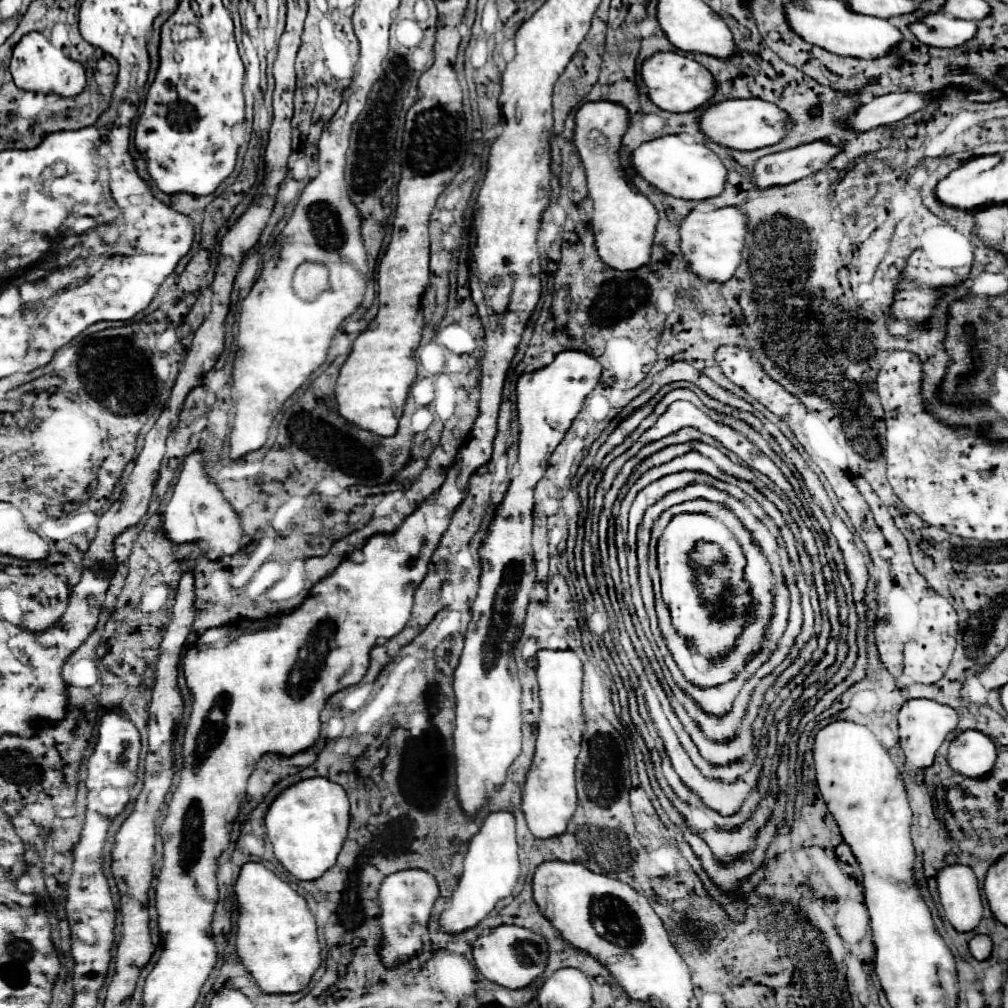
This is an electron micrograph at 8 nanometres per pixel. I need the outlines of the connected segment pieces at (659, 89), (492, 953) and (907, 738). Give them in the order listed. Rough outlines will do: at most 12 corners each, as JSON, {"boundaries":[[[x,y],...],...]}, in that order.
{"boundaries":[[[679,52],[641,66],[649,100],[691,112],[715,92],[711,72]],[[497,926],[475,940],[487,980],[517,990],[545,970],[547,944]],[[917,698],[899,710],[909,770],[933,766],[957,726],[951,706]]]}

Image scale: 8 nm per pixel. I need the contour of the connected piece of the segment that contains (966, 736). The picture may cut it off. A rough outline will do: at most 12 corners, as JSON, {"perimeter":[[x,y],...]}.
{"perimeter":[[979,730],[949,746],[949,766],[971,778],[987,776],[995,744]]}

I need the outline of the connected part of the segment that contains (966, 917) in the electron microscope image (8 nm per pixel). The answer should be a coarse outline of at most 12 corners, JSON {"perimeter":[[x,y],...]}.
{"perimeter":[[969,866],[937,874],[939,902],[957,932],[983,916]]}

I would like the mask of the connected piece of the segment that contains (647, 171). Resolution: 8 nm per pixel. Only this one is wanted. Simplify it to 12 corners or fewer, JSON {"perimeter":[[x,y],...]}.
{"perimeter":[[683,136],[643,142],[631,164],[657,190],[707,200],[727,170]]}

